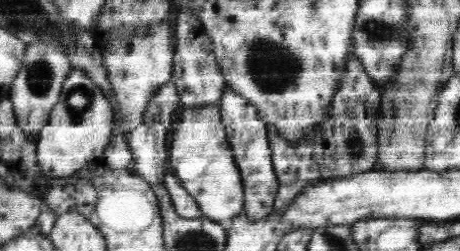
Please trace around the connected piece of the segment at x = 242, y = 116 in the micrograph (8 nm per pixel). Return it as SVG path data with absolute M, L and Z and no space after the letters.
M228 88L217 104L220 116L226 128L227 139L234 152L235 164L242 174L245 203L243 215L250 220L265 219L274 211L274 199L277 195L278 181L273 168L271 148L267 137L270 125L258 113L258 109L245 97L234 93Z

